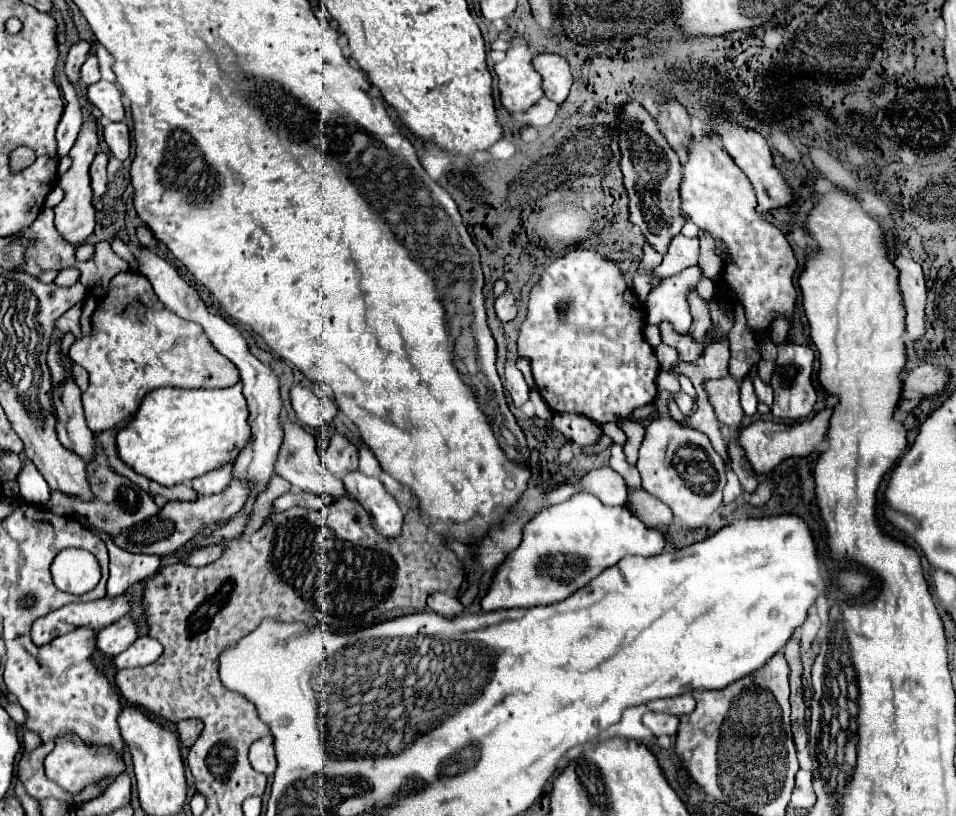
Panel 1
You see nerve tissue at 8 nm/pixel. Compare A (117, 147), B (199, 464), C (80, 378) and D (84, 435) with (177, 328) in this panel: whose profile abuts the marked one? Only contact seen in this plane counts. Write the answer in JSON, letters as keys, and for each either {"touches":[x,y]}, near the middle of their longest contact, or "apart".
{"A":"apart","B":{"touches":[180,388]},"C":{"touches":[86,372]},"D":{"touches":[84,416]}}

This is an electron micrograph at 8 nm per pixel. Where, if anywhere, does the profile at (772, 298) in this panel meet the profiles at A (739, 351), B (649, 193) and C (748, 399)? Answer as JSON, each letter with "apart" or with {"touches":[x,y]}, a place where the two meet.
{"A":{"touches":[745,315]},"B":{"touches":[680,185]},"C":"apart"}

